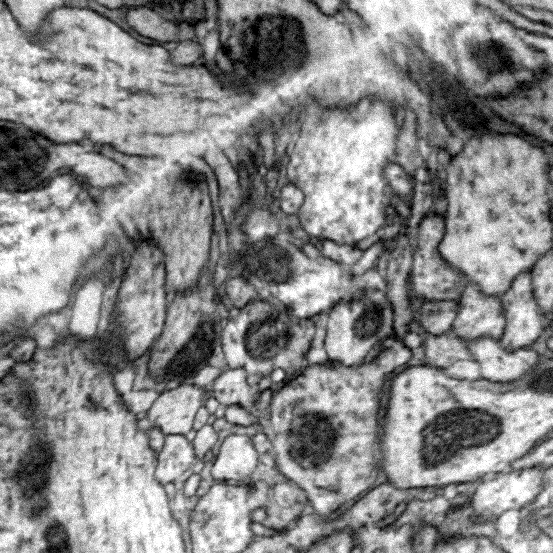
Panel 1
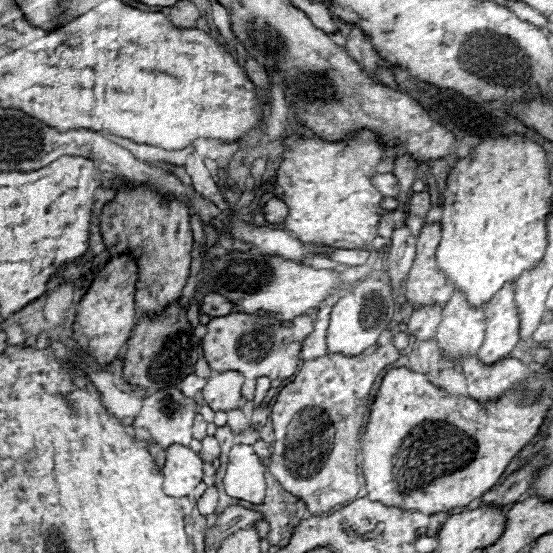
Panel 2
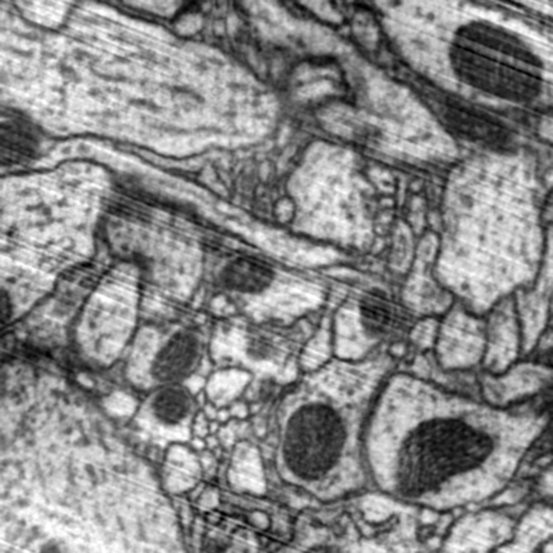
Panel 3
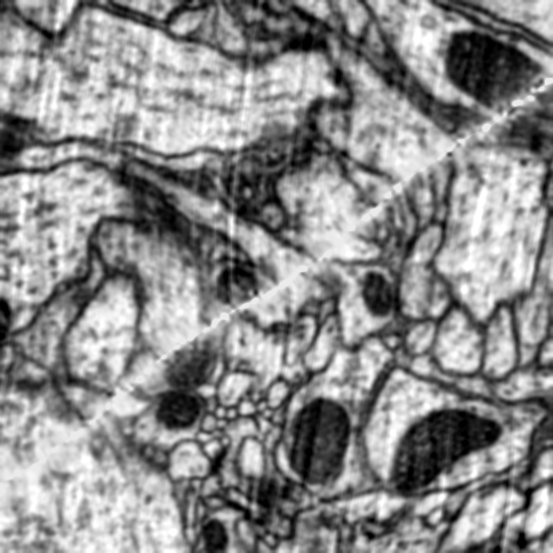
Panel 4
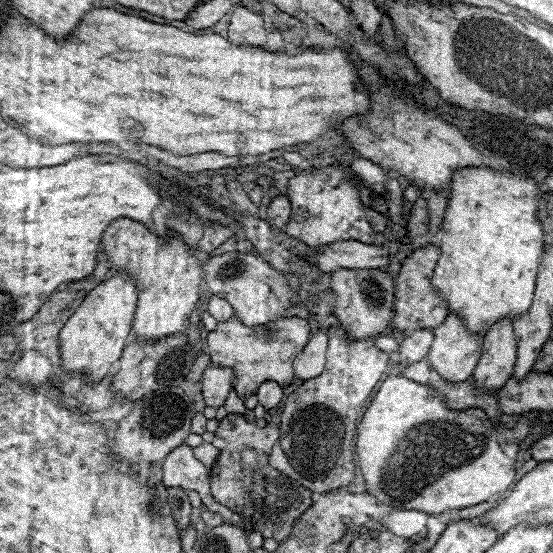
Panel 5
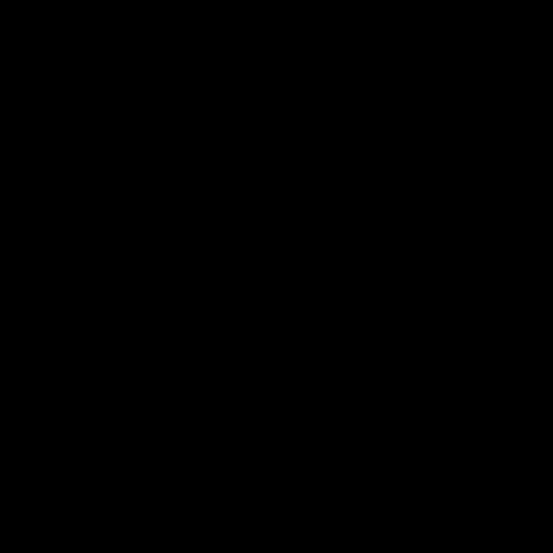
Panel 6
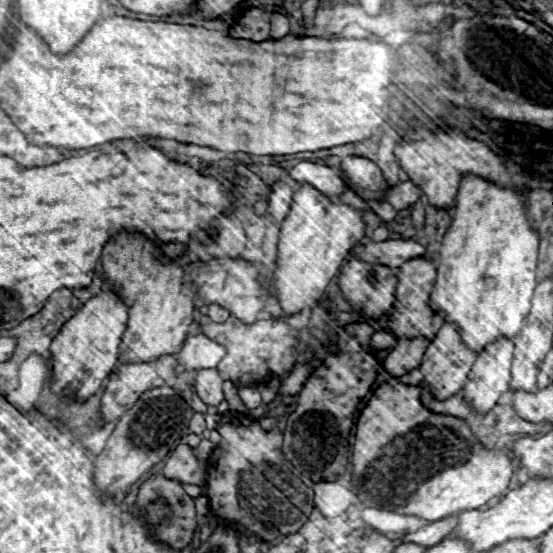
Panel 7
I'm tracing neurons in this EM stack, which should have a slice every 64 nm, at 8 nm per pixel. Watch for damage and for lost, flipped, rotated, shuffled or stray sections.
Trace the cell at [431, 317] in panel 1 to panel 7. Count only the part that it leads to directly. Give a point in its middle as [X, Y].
[408, 356]

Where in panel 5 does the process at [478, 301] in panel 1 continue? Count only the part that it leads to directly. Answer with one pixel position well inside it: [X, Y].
[455, 353]

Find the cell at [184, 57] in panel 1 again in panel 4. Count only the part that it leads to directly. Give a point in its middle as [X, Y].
[185, 23]

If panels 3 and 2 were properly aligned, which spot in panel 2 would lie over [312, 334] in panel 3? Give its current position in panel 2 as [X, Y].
[310, 326]

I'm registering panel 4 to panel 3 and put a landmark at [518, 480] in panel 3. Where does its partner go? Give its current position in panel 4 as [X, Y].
[533, 456]

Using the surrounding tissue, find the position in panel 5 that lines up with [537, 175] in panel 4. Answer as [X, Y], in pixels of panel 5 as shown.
[529, 197]

